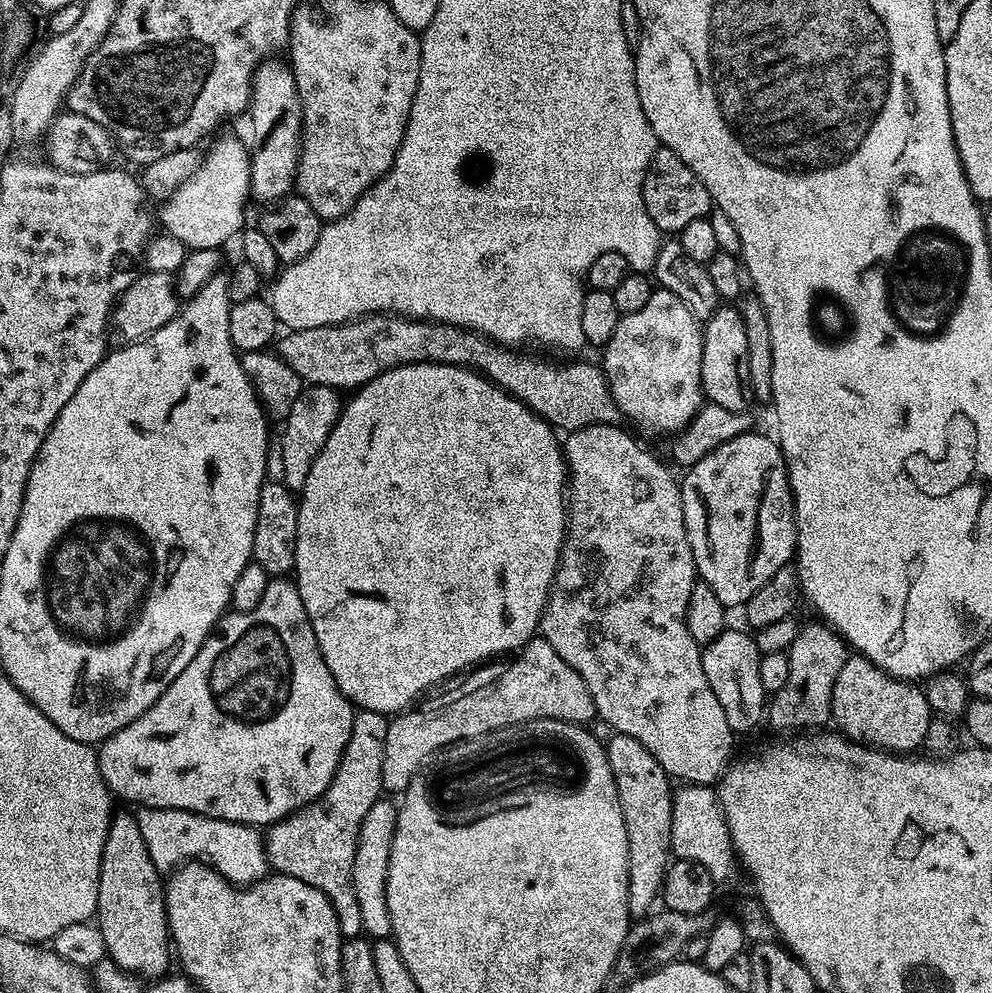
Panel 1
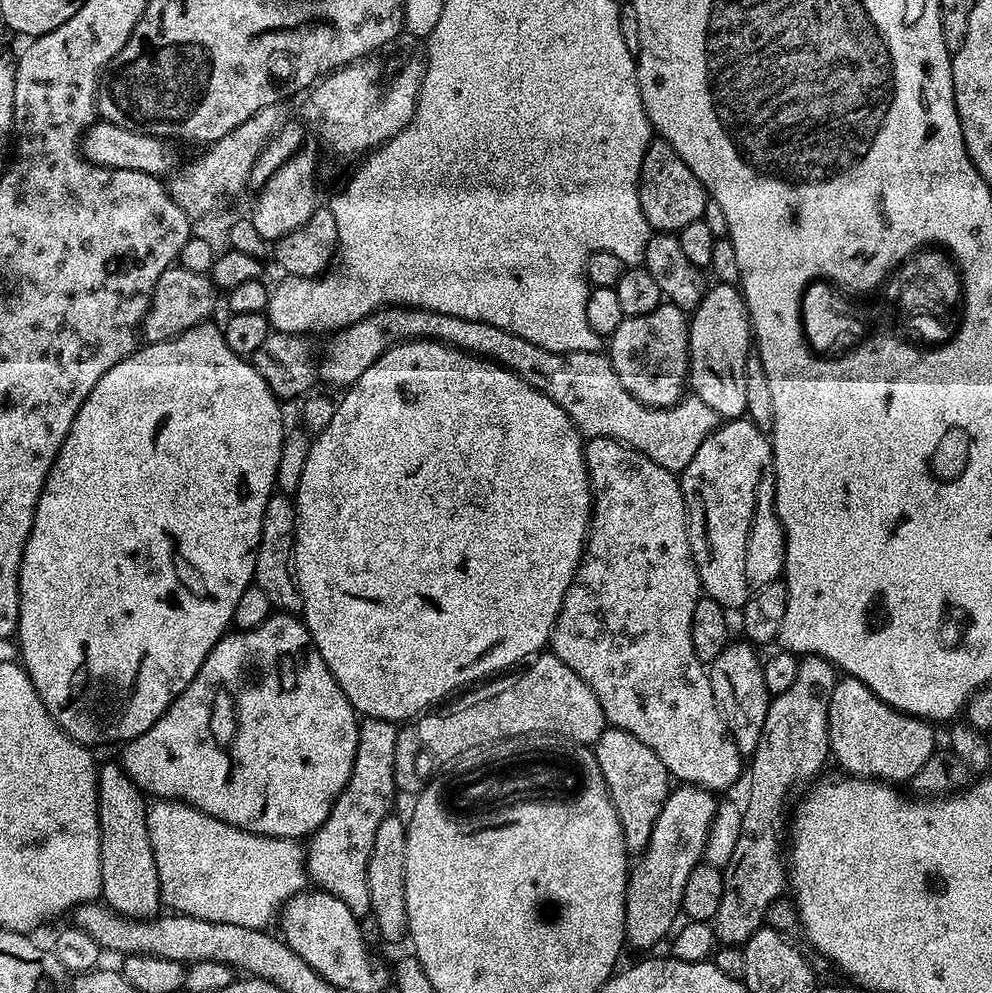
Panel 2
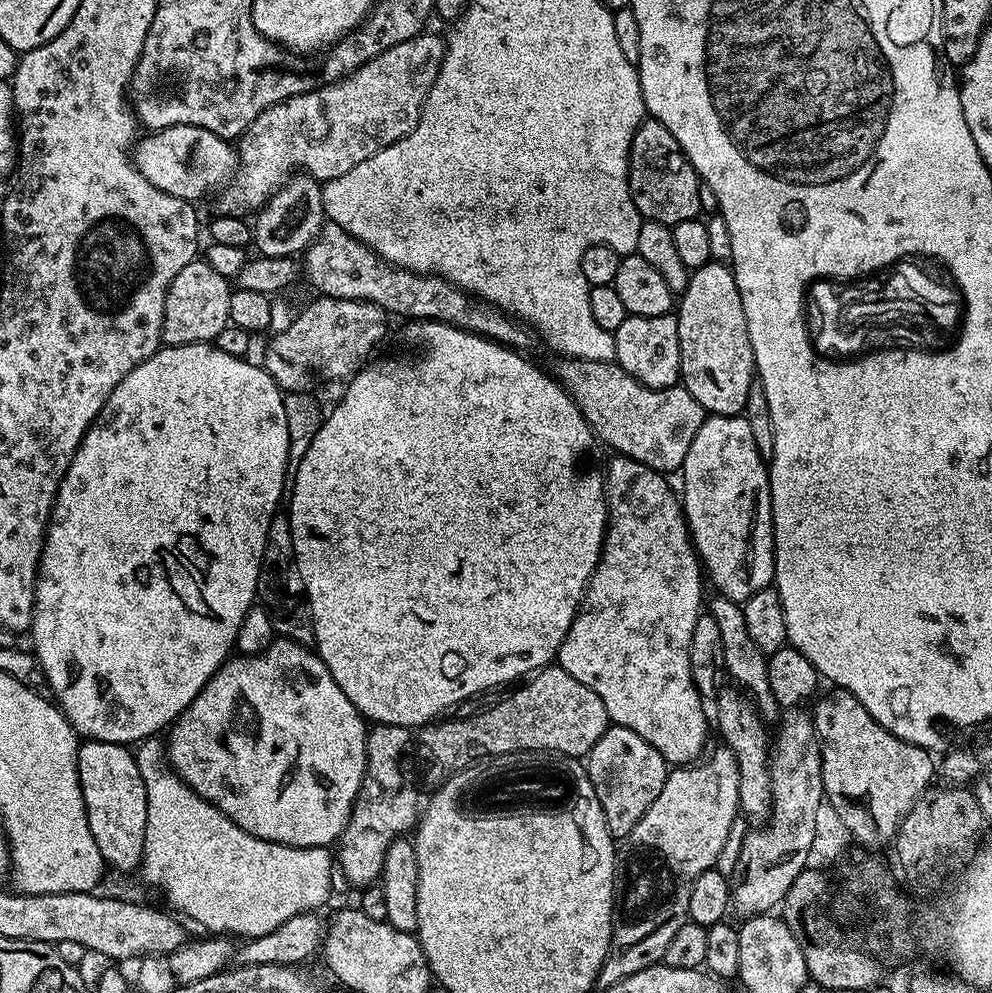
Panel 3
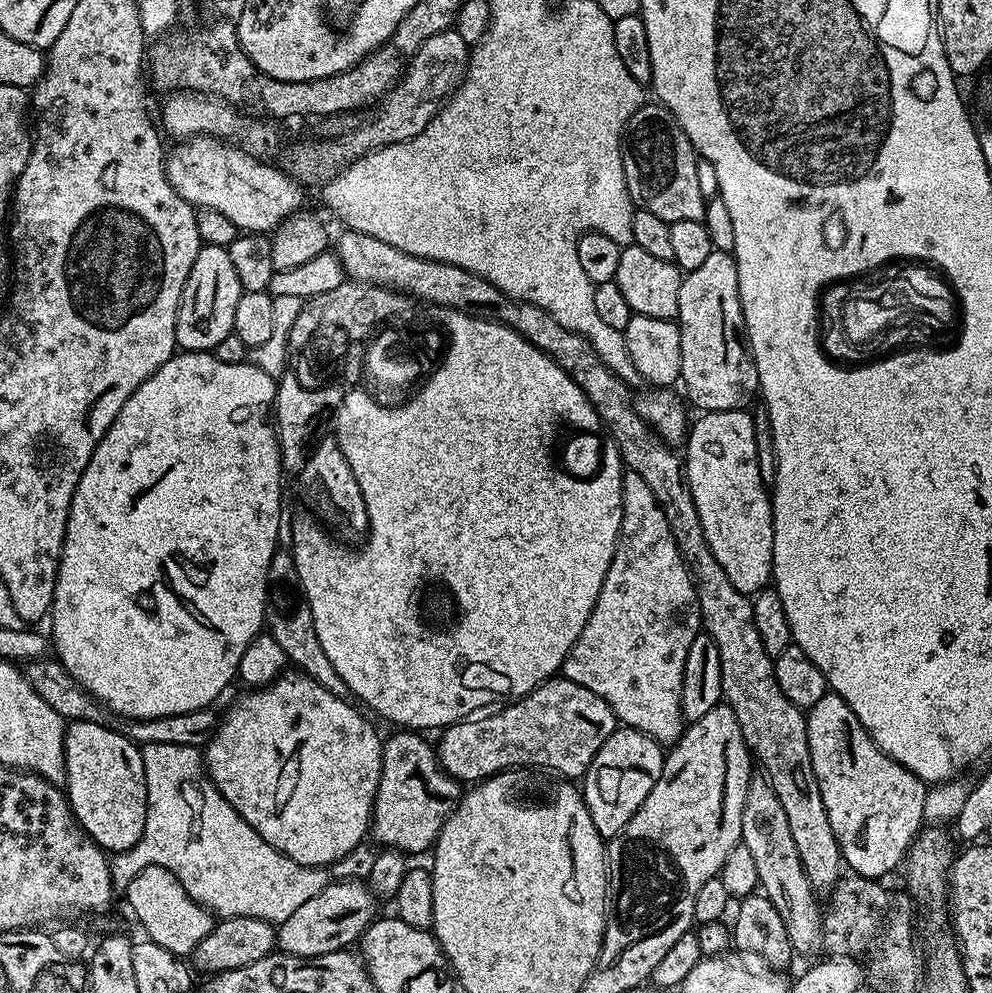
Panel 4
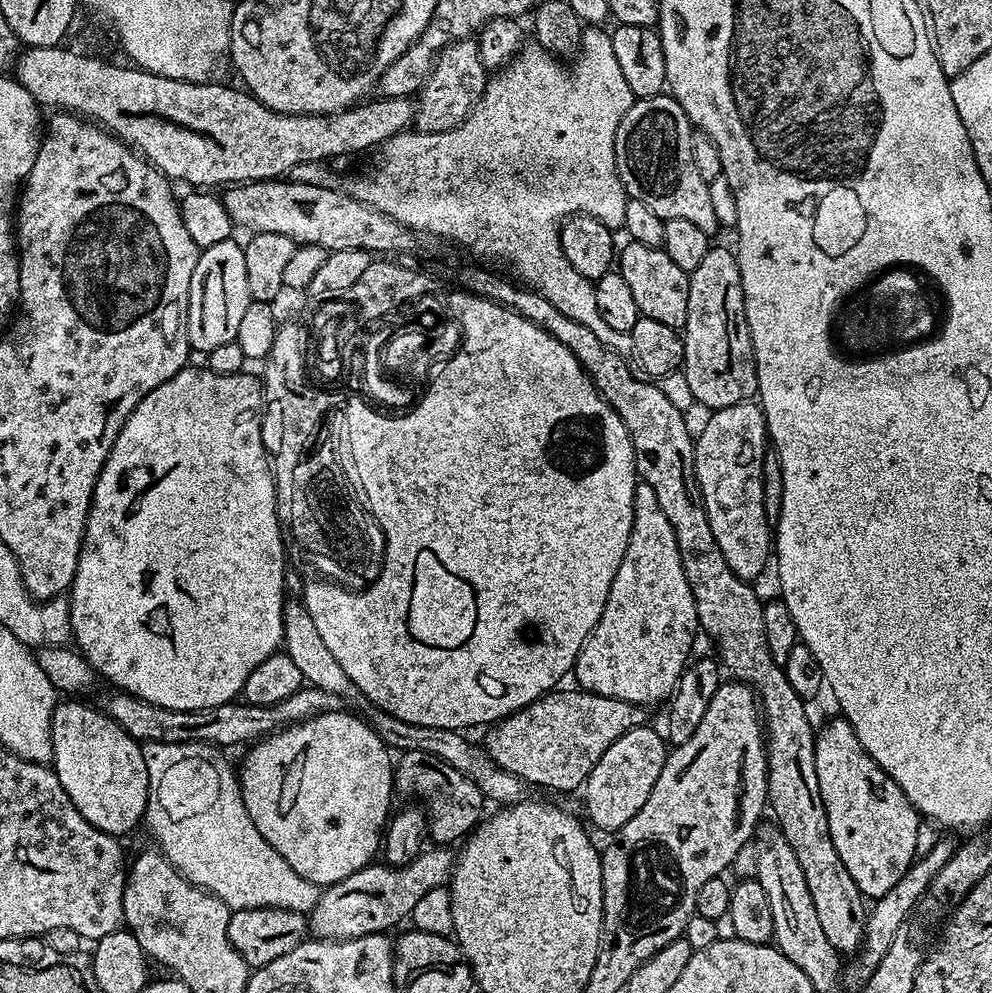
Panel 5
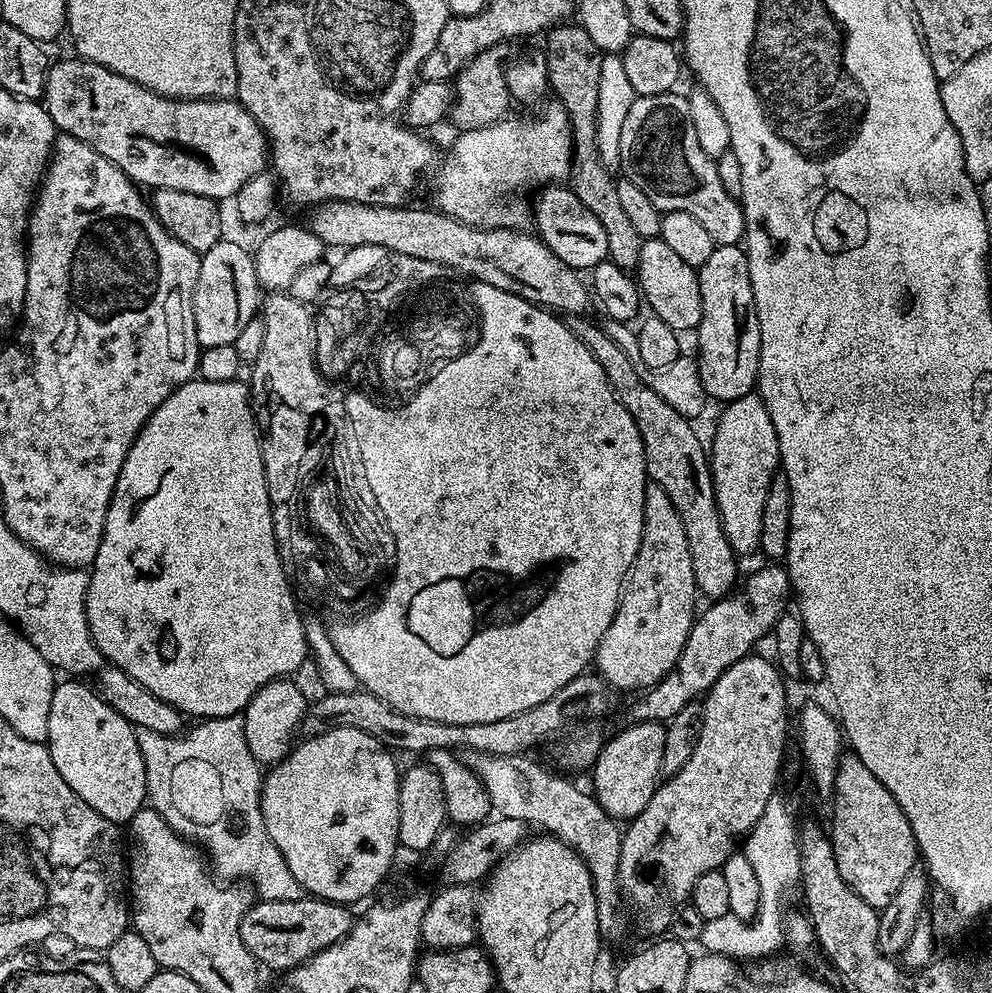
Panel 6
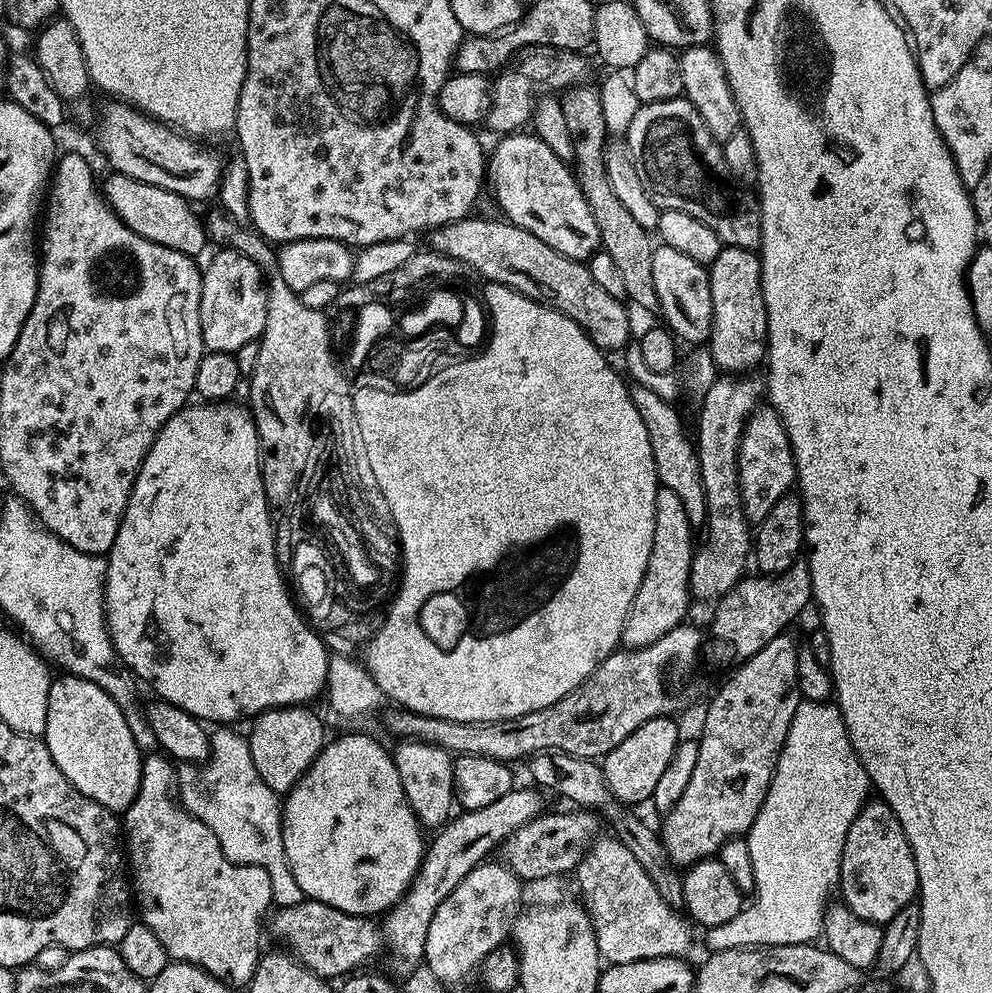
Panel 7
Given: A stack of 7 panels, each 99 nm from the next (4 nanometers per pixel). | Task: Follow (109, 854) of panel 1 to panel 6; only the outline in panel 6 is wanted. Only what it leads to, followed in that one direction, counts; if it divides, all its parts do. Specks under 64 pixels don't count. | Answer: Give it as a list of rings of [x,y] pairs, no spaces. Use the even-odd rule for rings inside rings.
[[[61,679],[52,691],[46,741],[50,758],[54,758],[58,774],[66,778],[66,786],[86,806],[94,806],[102,818],[118,826],[127,825],[145,807],[148,798],[146,766],[142,762],[142,750],[138,750],[137,729],[108,705],[95,687],[87,688],[76,680],[79,679]]]

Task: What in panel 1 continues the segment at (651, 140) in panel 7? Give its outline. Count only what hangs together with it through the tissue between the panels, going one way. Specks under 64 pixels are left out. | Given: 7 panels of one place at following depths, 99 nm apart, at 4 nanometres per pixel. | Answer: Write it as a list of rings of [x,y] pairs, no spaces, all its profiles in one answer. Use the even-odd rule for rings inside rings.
[[[663,146],[657,147],[646,170],[642,198],[646,214],[654,218],[654,226],[658,226],[664,234],[679,234],[686,226],[690,226],[690,222],[705,219],[714,208],[710,194],[706,186],[702,186],[698,174],[694,174],[694,170],[690,170],[690,166],[686,166],[686,162],[674,154],[674,150]]]

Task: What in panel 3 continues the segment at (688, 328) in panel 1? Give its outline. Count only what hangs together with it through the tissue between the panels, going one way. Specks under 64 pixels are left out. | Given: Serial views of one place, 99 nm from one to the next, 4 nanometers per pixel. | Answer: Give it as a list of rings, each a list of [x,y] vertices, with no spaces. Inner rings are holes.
[[[675,315],[642,318],[630,316],[614,333],[616,338],[615,363],[626,374],[651,388],[675,388],[680,380],[680,351],[678,350],[678,322]]]

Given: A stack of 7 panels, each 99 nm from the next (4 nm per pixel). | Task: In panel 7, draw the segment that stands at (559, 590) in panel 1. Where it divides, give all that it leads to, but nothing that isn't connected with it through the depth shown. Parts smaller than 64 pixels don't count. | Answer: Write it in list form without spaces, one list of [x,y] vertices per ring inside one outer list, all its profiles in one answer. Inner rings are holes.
[[[663,486],[657,487],[654,502],[654,546],[650,546],[650,562],[646,562],[646,574],[642,578],[642,586],[638,586],[638,594],[634,598],[632,608],[628,611],[628,620],[624,623],[622,644],[625,649],[650,646],[658,642],[662,634],[685,623],[687,616],[684,615],[688,612],[688,600],[693,599],[692,589],[688,586],[694,551],[692,532],[694,532],[694,525],[686,518],[686,506],[682,506],[682,498],[678,498],[674,490]]]

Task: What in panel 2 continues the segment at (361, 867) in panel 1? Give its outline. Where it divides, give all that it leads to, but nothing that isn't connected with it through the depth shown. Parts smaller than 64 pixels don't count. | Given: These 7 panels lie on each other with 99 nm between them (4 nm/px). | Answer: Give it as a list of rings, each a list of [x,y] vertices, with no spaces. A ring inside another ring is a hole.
[[[396,814],[389,816],[378,825],[378,834],[374,834],[374,848],[370,850],[368,863],[368,885],[370,886],[370,916],[376,922],[379,939],[388,944],[405,943],[408,940],[408,919],[406,918],[406,834],[407,823],[399,820]]]

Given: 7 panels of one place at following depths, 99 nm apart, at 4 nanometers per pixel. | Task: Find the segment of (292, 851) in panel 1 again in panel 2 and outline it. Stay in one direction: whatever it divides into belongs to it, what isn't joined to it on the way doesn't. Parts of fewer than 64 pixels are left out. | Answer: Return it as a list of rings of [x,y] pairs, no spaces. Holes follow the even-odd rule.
[[[371,718],[361,719],[359,725],[358,750],[354,754],[352,773],[326,822],[307,837],[304,867],[309,881],[317,889],[334,894],[350,906],[350,914],[364,918],[372,910],[368,863],[370,850],[374,848],[374,834],[378,834],[378,825],[393,811],[392,803],[398,797],[394,782],[394,746],[398,728],[393,721]]]

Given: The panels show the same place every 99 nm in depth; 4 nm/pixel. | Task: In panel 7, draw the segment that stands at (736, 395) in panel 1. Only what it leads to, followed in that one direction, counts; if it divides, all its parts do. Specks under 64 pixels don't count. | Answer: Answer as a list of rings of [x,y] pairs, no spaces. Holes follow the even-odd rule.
[[[735,246],[721,247],[718,258],[708,268],[710,278],[710,302],[712,303],[712,333],[708,335],[706,347],[712,352],[713,362],[724,374],[744,374],[766,356],[768,339],[768,319],[766,318],[766,302],[762,298],[760,285],[760,257],[751,248]]]

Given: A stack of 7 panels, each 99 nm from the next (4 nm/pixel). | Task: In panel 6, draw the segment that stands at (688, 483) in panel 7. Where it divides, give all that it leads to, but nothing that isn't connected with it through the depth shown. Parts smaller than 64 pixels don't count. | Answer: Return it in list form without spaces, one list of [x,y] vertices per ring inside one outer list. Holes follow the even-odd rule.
[[[583,315],[568,316],[566,320],[568,329],[590,349],[594,358],[598,358],[598,366],[606,370],[610,386],[619,396],[622,406],[630,410],[642,434],[648,479],[651,483],[662,486],[662,490],[666,490],[670,502],[674,502],[674,510],[678,510],[678,518],[682,518],[699,595],[708,596],[707,598],[729,595],[738,584],[738,579],[736,580],[738,554],[732,549],[722,530],[712,485],[710,456],[706,451],[705,441],[703,444],[699,434],[692,429],[694,424],[691,419],[674,410],[638,376],[630,358],[626,358],[626,350],[622,350],[622,346],[618,346],[614,338],[606,335],[599,323],[591,324],[584,319],[588,318]]]

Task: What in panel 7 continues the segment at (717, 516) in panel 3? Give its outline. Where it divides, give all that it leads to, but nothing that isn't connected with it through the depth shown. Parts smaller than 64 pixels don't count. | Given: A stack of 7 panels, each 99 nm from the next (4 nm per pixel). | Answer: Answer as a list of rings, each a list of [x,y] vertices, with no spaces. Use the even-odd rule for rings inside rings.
[[[758,406],[744,423],[744,433],[738,446],[736,459],[740,501],[744,517],[749,522],[758,522],[770,514],[778,498],[789,495],[796,484],[796,463],[784,424],[771,406]]]

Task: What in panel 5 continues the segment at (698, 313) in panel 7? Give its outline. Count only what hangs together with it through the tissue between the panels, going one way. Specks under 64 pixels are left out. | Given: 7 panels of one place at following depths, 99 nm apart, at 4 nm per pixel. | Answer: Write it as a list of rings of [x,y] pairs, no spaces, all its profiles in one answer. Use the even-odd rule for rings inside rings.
[[[628,240],[625,248],[621,247],[618,252],[618,270],[622,278],[630,285],[630,290],[634,297],[635,304],[641,316],[654,318],[654,322],[662,322],[665,326],[677,330],[683,330],[686,326],[686,306],[690,303],[690,286],[688,285],[689,273],[682,270],[682,266],[676,265],[670,254],[666,254],[663,248],[654,246],[642,246],[642,242]]]

